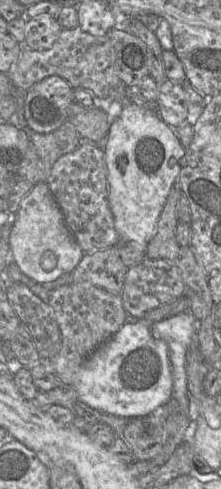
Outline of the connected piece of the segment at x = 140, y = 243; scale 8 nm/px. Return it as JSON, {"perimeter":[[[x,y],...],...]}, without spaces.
{"perimeter":[[[156,101],[153,102],[155,106],[142,106],[136,104],[134,102],[130,102],[129,104],[124,104],[122,106],[122,110],[120,115],[111,123],[110,128],[108,130],[108,135],[102,139],[100,145],[104,150],[105,163],[107,167],[107,181],[108,181],[108,201],[110,210],[112,212],[114,218],[114,226],[119,237],[119,246],[131,246],[133,249],[137,251],[146,252],[149,242],[152,240],[156,233],[157,223],[160,217],[160,214],[164,208],[170,190],[174,186],[176,182],[180,168],[181,168],[181,159],[183,158],[186,148],[180,143],[177,138],[175,131],[167,125],[159,116],[158,112],[155,111],[152,107],[156,107]]]}

